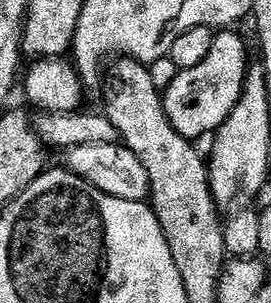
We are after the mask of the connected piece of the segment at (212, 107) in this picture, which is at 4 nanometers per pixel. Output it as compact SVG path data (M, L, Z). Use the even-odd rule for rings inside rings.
M233 29L218 30L211 53L207 53L207 57L203 57L195 69L179 71L171 85L163 91L167 117L184 139L198 141L204 135L212 136L223 125L223 121L227 121L231 109L235 109L239 101L251 58L244 41L235 32Z

